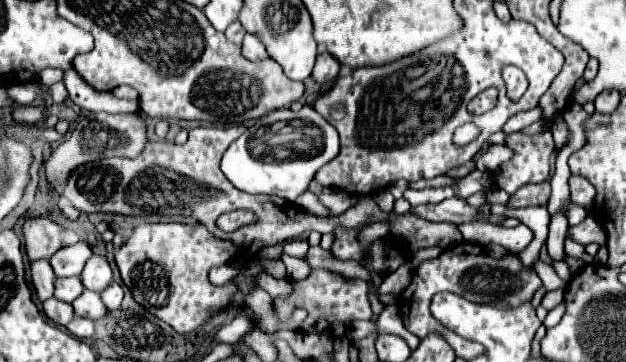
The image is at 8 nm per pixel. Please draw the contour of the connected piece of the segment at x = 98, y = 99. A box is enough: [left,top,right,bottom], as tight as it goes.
[64,70,140,114]

